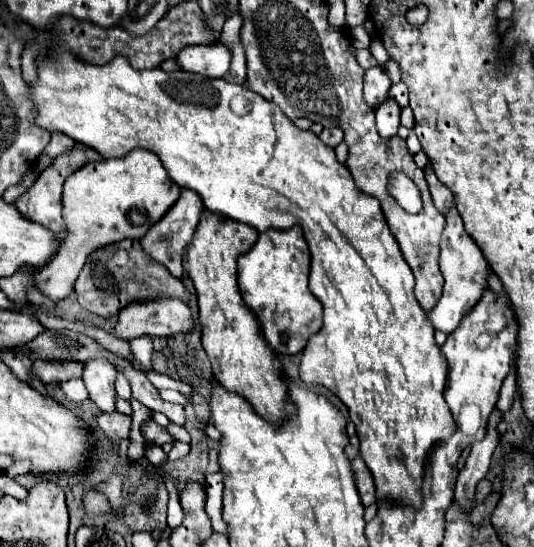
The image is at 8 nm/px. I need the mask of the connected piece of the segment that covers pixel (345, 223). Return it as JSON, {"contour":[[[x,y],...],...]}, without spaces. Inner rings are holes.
{"contour":[[[60,51],[56,53],[50,61],[48,59],[40,59],[38,63],[38,79],[34,83],[30,83],[30,101],[34,103],[34,119],[36,125],[42,125],[44,129],[48,129],[50,133],[64,133],[68,137],[72,137],[76,143],[88,145],[92,149],[96,149],[102,157],[124,157],[128,151],[140,147],[140,149],[148,149],[152,153],[156,153],[162,161],[162,165],[166,167],[168,175],[172,177],[174,183],[178,183],[182,189],[190,189],[194,193],[200,195],[200,199],[204,201],[204,207],[212,213],[220,213],[222,217],[246,223],[258,231],[266,231],[270,227],[274,229],[290,229],[294,225],[300,225],[304,229],[304,237],[308,241],[310,247],[310,255],[312,255],[312,263],[310,263],[310,291],[314,293],[316,299],[320,299],[320,303],[324,305],[324,323],[320,327],[320,331],[316,331],[310,339],[308,345],[304,349],[302,355],[302,363],[300,363],[300,377],[306,385],[312,383],[322,383],[324,387],[328,387],[334,395],[338,395],[344,405],[350,411],[350,421],[356,425],[356,435],[360,439],[360,455],[364,459],[364,463],[368,465],[374,483],[376,483],[376,497],[384,499],[384,497],[392,497],[394,501],[410,507],[420,507],[422,503],[422,493],[420,493],[420,485],[422,485],[422,471],[424,471],[424,461],[430,453],[430,449],[434,447],[434,443],[448,439],[454,431],[454,419],[452,413],[442,397],[444,393],[444,385],[446,385],[446,377],[448,377],[448,363],[446,357],[442,355],[440,347],[434,341],[434,327],[426,317],[426,311],[418,305],[416,297],[414,297],[414,277],[412,271],[408,269],[408,263],[404,261],[396,239],[392,237],[382,209],[380,209],[380,201],[376,197],[368,197],[366,193],[360,193],[356,189],[356,183],[352,181],[352,175],[348,173],[348,167],[342,165],[336,159],[334,149],[328,149],[328,145],[324,145],[320,141],[320,137],[312,131],[304,131],[298,129],[288,117],[284,117],[284,113],[280,111],[280,107],[272,105],[272,101],[266,101],[264,97],[260,97],[258,93],[252,93],[252,89],[238,85],[238,83],[230,83],[224,79],[208,79],[204,75],[198,73],[188,73],[188,71],[180,71],[180,73],[166,73],[164,69],[156,67],[156,69],[132,69],[130,61],[126,57],[114,57],[110,63],[106,65],[94,65],[88,63],[80,57],[76,57],[72,51]],[[172,91],[180,91],[180,99],[174,99]]]}

